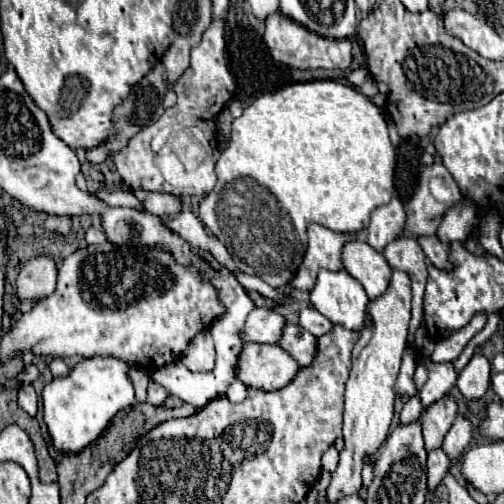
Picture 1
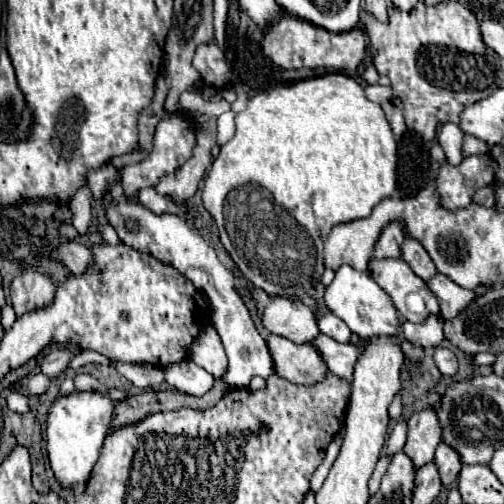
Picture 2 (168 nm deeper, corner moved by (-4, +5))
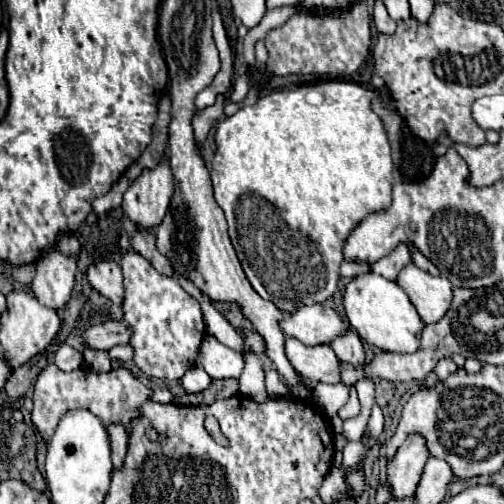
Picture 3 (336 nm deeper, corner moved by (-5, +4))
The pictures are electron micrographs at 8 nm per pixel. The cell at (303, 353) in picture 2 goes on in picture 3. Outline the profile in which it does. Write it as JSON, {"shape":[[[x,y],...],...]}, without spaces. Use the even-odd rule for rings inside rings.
{"shape":[[[297,339],[285,341],[285,355],[291,361],[293,369],[305,381],[321,381],[321,383],[339,383],[339,359],[335,357],[329,345],[307,347]]]}

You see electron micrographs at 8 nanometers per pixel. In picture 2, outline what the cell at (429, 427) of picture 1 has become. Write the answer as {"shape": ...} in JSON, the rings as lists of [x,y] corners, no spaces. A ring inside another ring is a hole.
{"shape":[[[426,408],[418,414],[414,414],[408,420],[408,434],[404,452],[414,460],[414,468],[422,468],[422,464],[428,464],[434,460],[434,450],[442,440],[442,430],[436,418],[436,412],[432,408]]]}

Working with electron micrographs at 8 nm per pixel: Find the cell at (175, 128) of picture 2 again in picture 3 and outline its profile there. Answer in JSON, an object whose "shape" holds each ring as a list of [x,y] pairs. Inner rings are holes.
{"shape":[[[165,155],[161,163],[153,169],[145,169],[125,191],[123,195],[123,211],[133,223],[139,223],[143,227],[155,227],[165,217],[165,211],[169,207],[169,201],[173,197],[173,181],[171,181],[171,167],[169,157]]]}

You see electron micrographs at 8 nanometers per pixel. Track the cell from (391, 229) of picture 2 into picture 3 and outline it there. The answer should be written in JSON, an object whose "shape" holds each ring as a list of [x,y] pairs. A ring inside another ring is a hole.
{"shape":[[[399,243],[387,257],[379,259],[379,261],[371,267],[371,271],[377,273],[377,275],[381,275],[381,277],[385,277],[385,279],[389,279],[389,281],[393,281],[393,279],[397,277],[397,273],[399,273],[407,263],[411,263],[409,247],[407,247],[405,243]]]}

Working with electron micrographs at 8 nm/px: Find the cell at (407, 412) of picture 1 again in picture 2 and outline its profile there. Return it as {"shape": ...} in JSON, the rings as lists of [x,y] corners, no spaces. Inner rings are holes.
{"shape":[[[398,422],[392,432],[390,432],[390,438],[388,438],[388,446],[386,446],[386,454],[396,454],[402,450],[406,442],[406,422]]]}

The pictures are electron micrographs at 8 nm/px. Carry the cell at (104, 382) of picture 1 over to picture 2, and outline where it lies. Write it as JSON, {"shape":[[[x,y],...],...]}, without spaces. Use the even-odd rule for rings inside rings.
{"shape":[[[76,392],[66,398],[58,398],[48,414],[46,428],[46,452],[56,482],[64,488],[84,484],[90,478],[94,464],[100,458],[100,448],[110,430],[114,402],[98,392]]]}

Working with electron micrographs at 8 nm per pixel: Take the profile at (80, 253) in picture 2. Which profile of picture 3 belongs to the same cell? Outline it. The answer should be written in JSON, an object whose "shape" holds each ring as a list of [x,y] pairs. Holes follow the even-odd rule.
{"shape":[[[99,261],[91,263],[85,269],[87,281],[93,289],[97,289],[103,297],[111,299],[113,303],[121,303],[123,297],[123,277],[115,261]]]}

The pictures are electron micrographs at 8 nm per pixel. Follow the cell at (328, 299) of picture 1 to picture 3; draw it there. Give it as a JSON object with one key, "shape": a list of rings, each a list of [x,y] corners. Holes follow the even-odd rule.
{"shape":[[[371,271],[353,277],[343,291],[343,309],[351,329],[355,329],[367,343],[383,351],[397,353],[413,353],[419,347],[419,333],[425,323],[395,281],[379,277]]]}

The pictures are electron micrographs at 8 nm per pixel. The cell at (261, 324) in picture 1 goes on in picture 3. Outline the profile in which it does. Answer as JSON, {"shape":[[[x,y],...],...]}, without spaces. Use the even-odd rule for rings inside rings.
{"shape":[[[301,305],[293,313],[285,313],[279,321],[279,329],[287,337],[299,339],[303,345],[331,343],[331,337],[343,333],[345,323],[329,305]]]}

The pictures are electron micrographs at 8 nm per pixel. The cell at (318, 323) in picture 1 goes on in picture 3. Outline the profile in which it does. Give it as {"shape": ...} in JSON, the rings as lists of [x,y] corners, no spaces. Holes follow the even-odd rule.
{"shape":[[[347,329],[343,335],[337,335],[329,345],[341,361],[347,361],[351,365],[359,365],[359,361],[365,361],[361,339],[353,329]]]}

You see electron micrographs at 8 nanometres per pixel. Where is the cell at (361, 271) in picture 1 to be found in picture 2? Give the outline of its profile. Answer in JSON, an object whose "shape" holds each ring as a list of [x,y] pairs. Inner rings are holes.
{"shape":[[[372,258],[368,272],[390,294],[402,318],[422,324],[430,314],[440,314],[440,304],[428,284],[414,274],[402,258],[376,260]]]}

